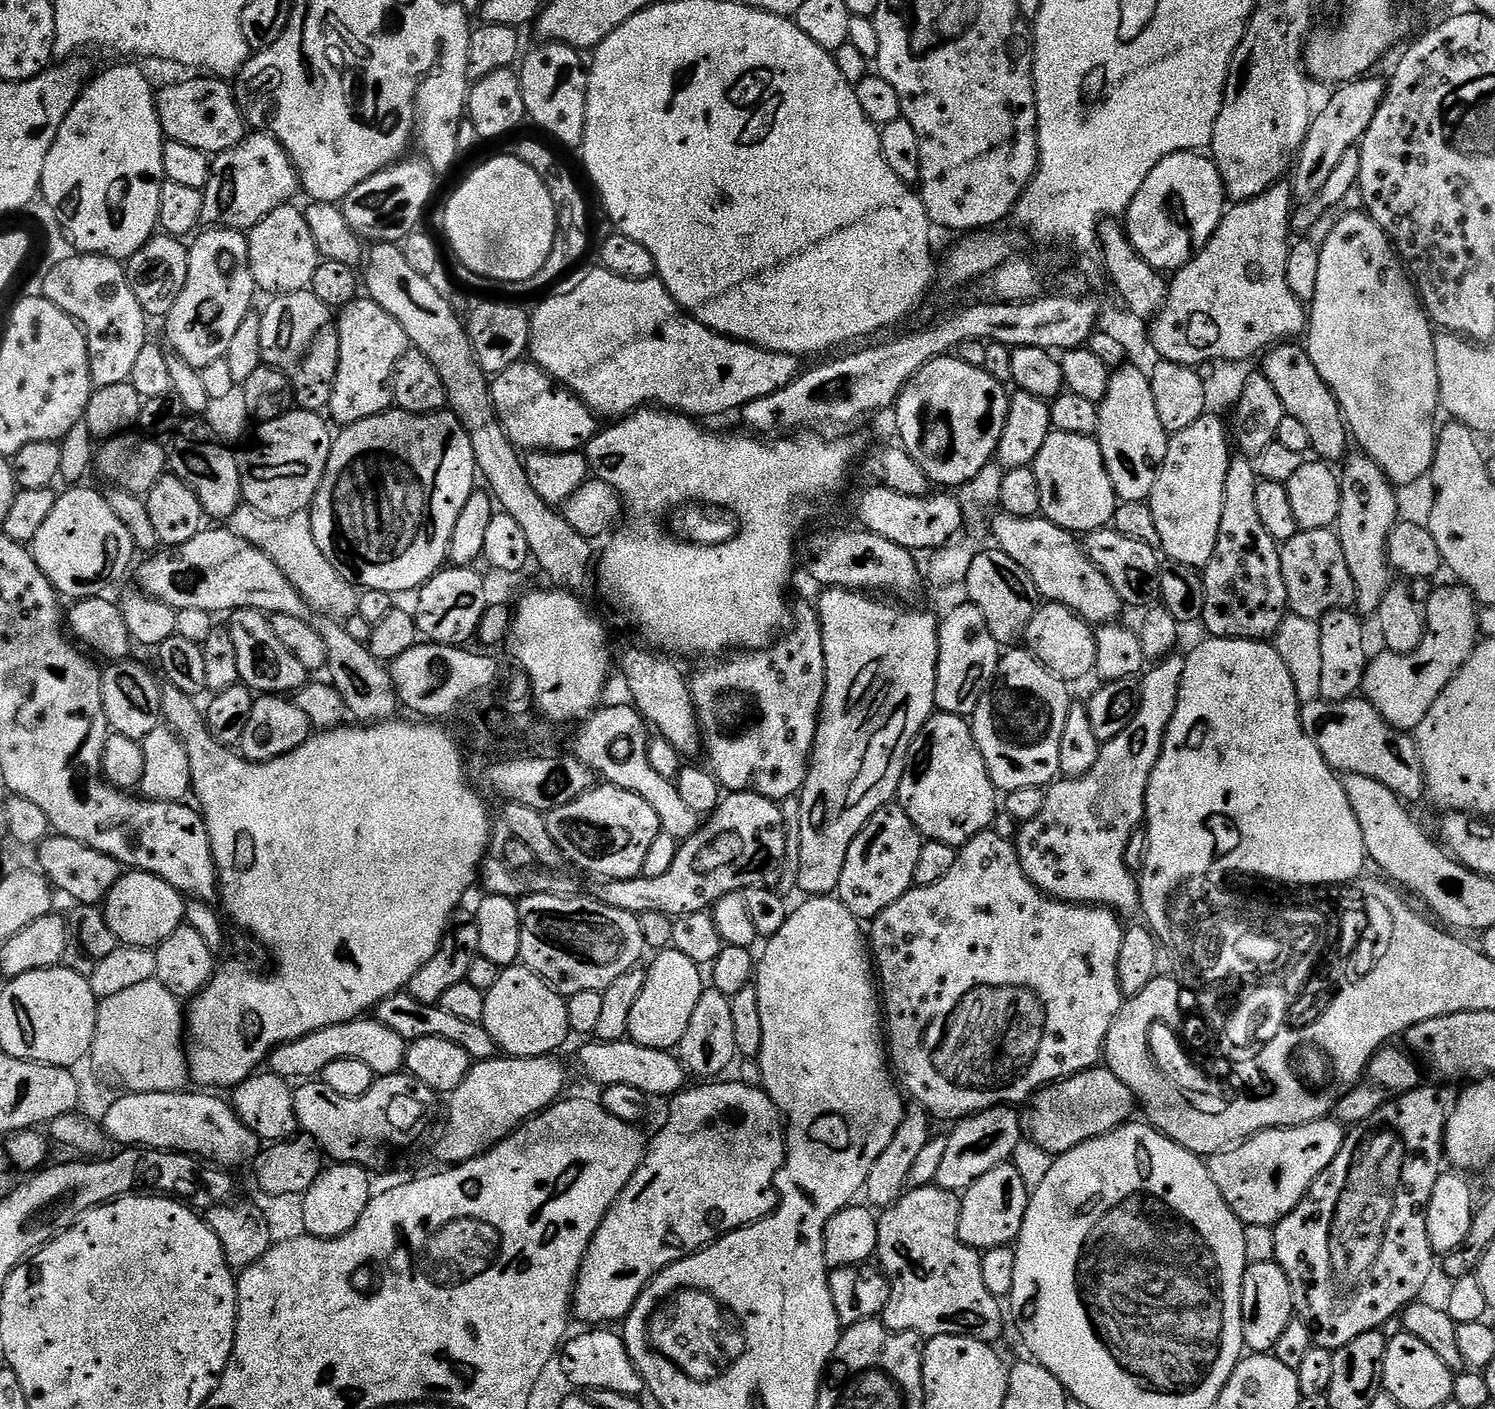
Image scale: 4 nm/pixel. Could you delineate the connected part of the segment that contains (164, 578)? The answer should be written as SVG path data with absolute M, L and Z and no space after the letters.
M205 527L198 534L194 534L194 538L190 538L190 542L182 542L182 546L177 548L157 551L145 560L148 561L141 566L140 573L136 576L137 582L140 583L137 584L139 591L152 596L158 602L166 602L166 606L171 608L206 610L213 614L219 614L219 612L231 614L237 608L252 608L269 617L290 614L290 618L302 618L302 622L306 622L310 626L314 626L314 630L318 630L318 638L322 638L323 644L326 645L326 658L328 659L326 675L329 676L327 679L344 700L347 715L351 719L352 716L356 719L353 721L363 722L365 725L379 724L380 721L393 719L397 715L396 708L401 707L401 702L394 690L391 671L385 667L381 660L374 658L374 654L370 654L367 644L357 642L353 636L346 634L344 625L339 619L321 616L319 612L314 611L306 602L306 598L302 598L302 594L298 594L298 590L292 585L290 578L286 578L286 574L282 574L282 570L278 570L278 566L274 566L271 558L262 550L258 550L258 546L246 542L246 538L234 534L231 527Z

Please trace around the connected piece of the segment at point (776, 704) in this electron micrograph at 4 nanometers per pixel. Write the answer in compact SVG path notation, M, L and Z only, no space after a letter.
M800 604L797 608L795 605L791 624L770 647L740 650L725 655L709 663L712 664L709 668L702 669L690 680L692 700L696 704L696 714L700 717L702 746L705 755L708 754L710 758L708 766L712 774L727 791L752 792L760 796L736 794L733 798L723 797L719 807L695 834L681 843L666 874L659 878L646 878L641 874L634 880L604 880L601 888L594 892L595 899L614 910L637 914L658 910L658 914L675 918L709 911L716 901L731 892L743 893L746 888L779 885L782 864L788 852L788 826L776 802L797 795L804 786L826 682L826 662L817 609L808 604Z

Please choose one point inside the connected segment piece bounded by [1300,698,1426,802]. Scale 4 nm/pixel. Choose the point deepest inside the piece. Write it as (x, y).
(1351, 735)

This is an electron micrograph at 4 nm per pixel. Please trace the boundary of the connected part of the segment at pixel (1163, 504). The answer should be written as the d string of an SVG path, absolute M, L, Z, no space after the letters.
M1205 414L1198 418L1198 422L1194 422L1194 426L1186 426L1186 430L1175 433L1169 439L1158 482L1154 482L1152 495L1146 501L1154 514L1154 522L1158 525L1163 555L1197 570L1203 570L1210 562L1210 554L1214 554L1214 542L1218 542L1218 526L1222 526L1222 486L1226 486L1226 470L1230 459L1229 429L1225 421L1223 424L1218 417L1212 415Z

